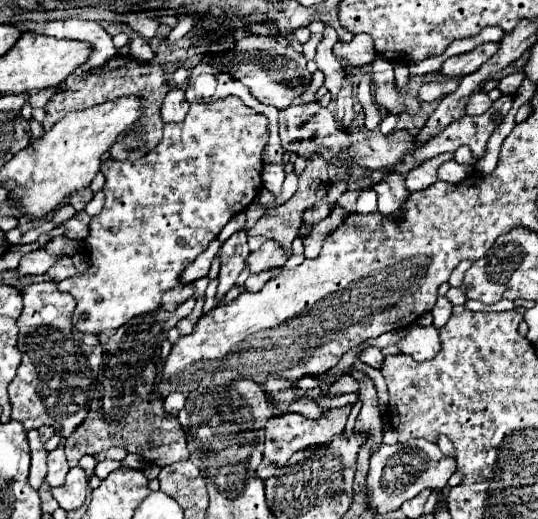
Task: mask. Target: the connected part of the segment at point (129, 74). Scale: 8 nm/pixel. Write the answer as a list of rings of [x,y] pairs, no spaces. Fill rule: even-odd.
[[[116,55],[98,69],[92,69],[86,73],[76,71],[76,73],[68,75],[68,79],[64,79],[64,83],[60,83],[60,89],[46,103],[46,117],[42,121],[42,127],[44,127],[44,131],[50,131],[52,125],[56,125],[58,119],[70,111],[88,109],[88,107],[94,107],[96,103],[106,103],[106,101],[130,95],[140,97],[144,103],[144,111],[140,113],[140,119],[160,117],[162,99],[166,95],[166,77],[164,77],[164,69],[158,61],[144,63],[144,61],[138,61],[130,55],[126,55],[126,57]]]

